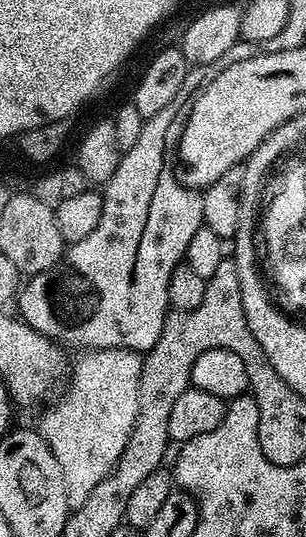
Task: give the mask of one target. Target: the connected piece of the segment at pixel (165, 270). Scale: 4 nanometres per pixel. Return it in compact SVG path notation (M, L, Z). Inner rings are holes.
M238 41L210 65L189 66L178 93L158 113L147 116L142 134L130 150L123 152L108 182L103 184L102 218L94 233L82 241L71 244L64 258L48 271L31 276L18 292L19 318L34 330L61 345L79 349L130 349L147 353L162 333L164 319L170 310L168 286L174 269L184 262L184 254L194 233L204 226L204 200L199 190L185 187L178 174L180 138L186 129L186 121L196 104L196 96L230 65L246 61L250 54L249 44Z

